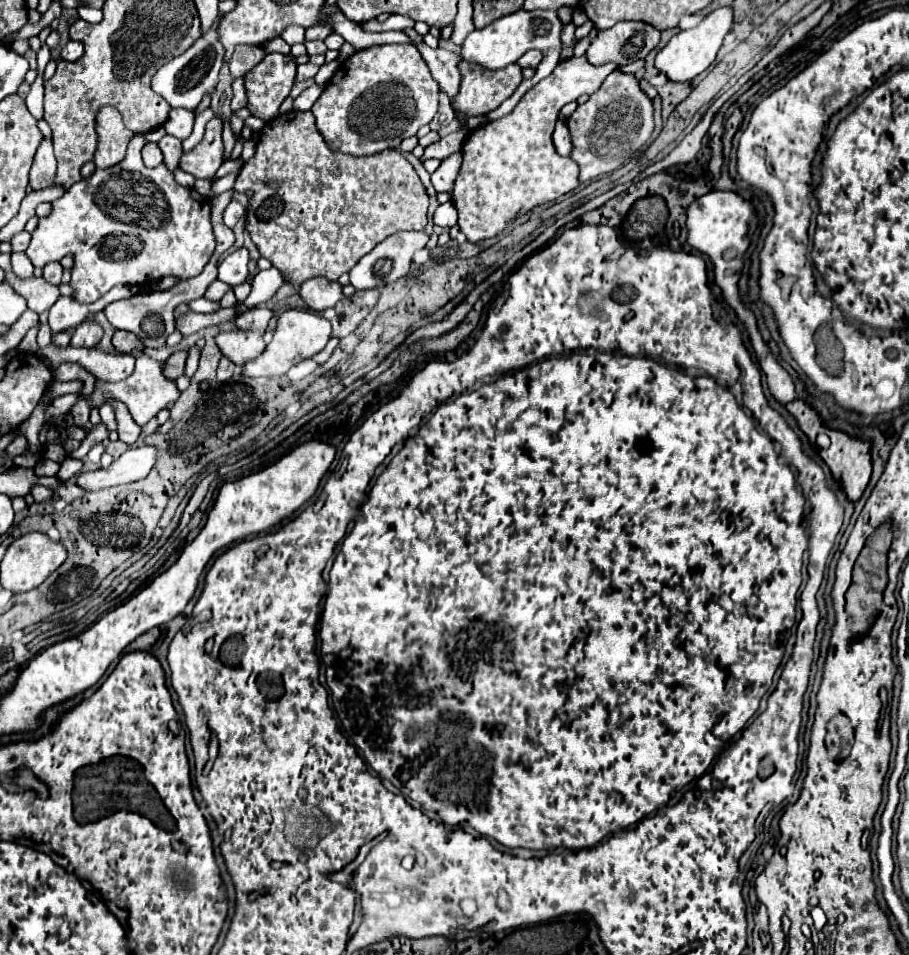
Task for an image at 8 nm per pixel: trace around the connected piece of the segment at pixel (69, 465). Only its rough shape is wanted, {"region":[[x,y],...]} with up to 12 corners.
{"region":[[63,460],[55,478],[67,482],[81,472],[81,460]]}

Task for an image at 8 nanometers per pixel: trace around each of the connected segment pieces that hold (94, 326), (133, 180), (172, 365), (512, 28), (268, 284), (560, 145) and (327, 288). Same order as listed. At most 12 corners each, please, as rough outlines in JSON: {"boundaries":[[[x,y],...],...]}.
{"boundaries":[[[95,320],[81,322],[71,346],[95,348],[103,328]],[[131,154],[39,218],[73,298],[197,276],[209,200]],[[177,350],[163,366],[171,380],[183,376],[185,350]],[[521,8],[461,46],[467,62],[499,70],[535,48],[557,62],[563,22]],[[275,268],[255,276],[255,288],[237,303],[237,316],[273,298],[285,284]],[[563,120],[555,126],[553,146],[561,156],[571,152],[571,136]],[[311,278],[299,286],[299,296],[313,310],[333,308],[341,284]]]}

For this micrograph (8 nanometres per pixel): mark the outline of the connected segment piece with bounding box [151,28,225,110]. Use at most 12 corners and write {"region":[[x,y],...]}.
{"region":[[203,32],[169,60],[151,88],[171,108],[213,94],[225,48]]}

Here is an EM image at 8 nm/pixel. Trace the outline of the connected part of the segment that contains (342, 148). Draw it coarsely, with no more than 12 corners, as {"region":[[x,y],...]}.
{"region":[[413,44],[349,56],[311,112],[331,150],[397,148],[437,114]]}

